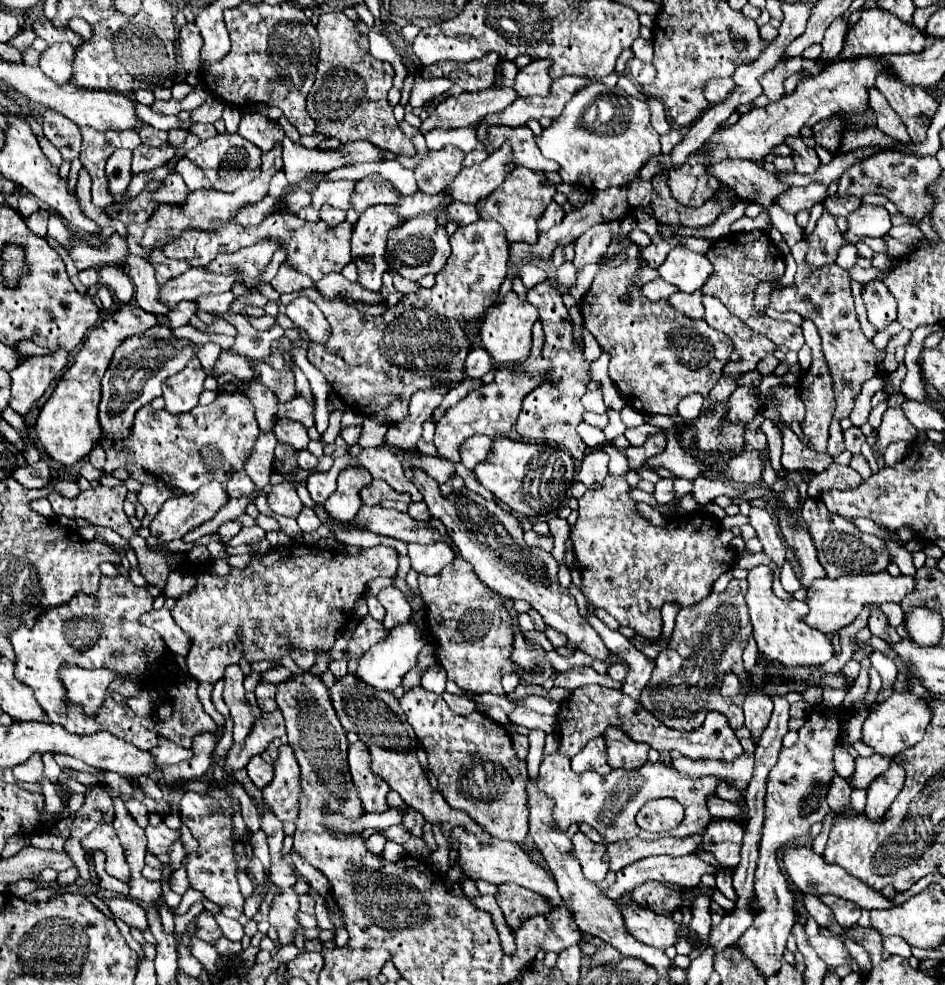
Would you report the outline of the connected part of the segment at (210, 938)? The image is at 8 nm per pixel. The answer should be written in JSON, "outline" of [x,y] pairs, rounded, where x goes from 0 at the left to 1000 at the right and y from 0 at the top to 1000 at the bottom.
{"outline":[[[215,925],[208,933],[206,933],[206,951],[208,953],[213,953],[213,955],[217,955],[217,957],[221,957],[221,959],[225,959],[225,955],[230,955],[230,953],[234,953],[236,951],[236,947],[234,947],[234,943],[232,943],[232,939],[230,939],[230,935],[228,935],[228,929],[225,927],[221,927],[221,925]]]}

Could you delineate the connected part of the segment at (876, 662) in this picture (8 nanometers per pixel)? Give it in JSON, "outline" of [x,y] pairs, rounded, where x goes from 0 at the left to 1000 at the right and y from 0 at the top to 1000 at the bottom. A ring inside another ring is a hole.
{"outline":[[[928,661],[921,665],[921,672],[923,677],[929,680],[933,688],[933,698],[928,707],[928,714],[933,714],[946,703],[945,695],[950,681],[943,669]]]}

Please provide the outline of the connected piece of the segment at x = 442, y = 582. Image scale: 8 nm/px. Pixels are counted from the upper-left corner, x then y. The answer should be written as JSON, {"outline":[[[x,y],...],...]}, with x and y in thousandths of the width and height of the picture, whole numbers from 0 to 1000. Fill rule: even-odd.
{"outline":[[[488,565],[462,584],[443,584],[443,598],[452,616],[454,639],[462,651],[460,665],[473,681],[473,689],[503,704],[517,702],[522,706],[534,706],[530,687],[534,683],[551,683],[553,679],[541,669],[543,630],[530,606],[515,598],[498,572]]]}

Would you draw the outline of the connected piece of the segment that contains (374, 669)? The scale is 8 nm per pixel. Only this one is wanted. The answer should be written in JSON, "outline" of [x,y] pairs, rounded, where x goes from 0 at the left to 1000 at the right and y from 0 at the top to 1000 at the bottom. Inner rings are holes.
{"outline":[[[426,632],[414,639],[414,643],[399,655],[395,655],[380,671],[380,679],[378,685],[380,689],[384,689],[388,695],[397,697],[397,699],[407,699],[407,702],[416,702],[418,697],[424,695],[426,687],[431,681],[435,681],[441,675],[441,665],[446,661],[446,657],[450,655],[450,647],[448,641],[441,639],[437,632]]]}

